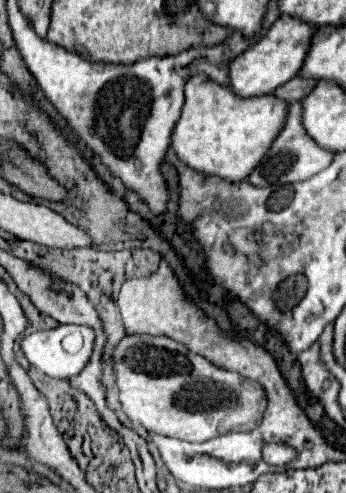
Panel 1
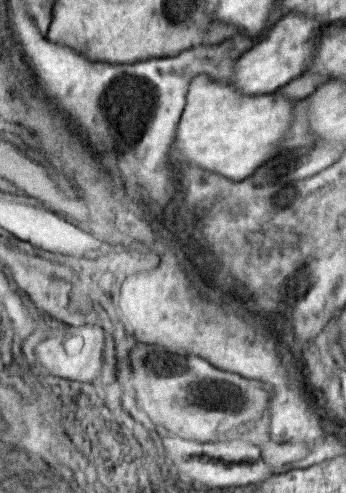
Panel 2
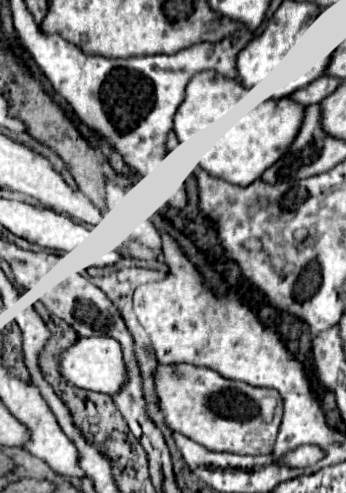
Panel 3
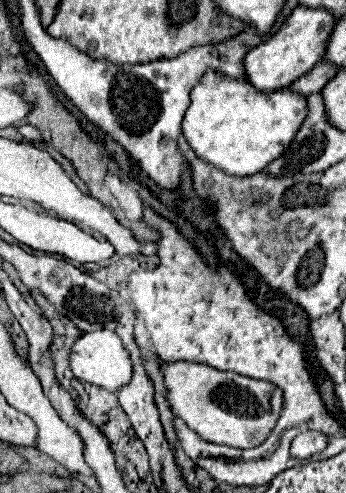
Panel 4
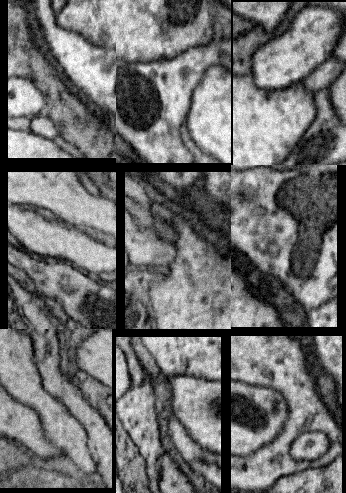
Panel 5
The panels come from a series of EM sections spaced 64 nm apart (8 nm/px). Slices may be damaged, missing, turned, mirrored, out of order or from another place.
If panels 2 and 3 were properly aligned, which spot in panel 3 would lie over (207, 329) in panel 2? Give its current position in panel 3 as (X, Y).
(214, 337)

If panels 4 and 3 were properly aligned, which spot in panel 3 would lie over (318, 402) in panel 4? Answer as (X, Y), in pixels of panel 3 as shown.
(324, 409)

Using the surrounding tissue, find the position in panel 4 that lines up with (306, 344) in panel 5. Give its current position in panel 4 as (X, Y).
(311, 337)

